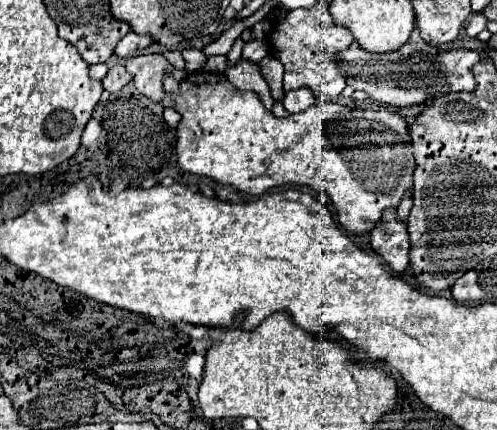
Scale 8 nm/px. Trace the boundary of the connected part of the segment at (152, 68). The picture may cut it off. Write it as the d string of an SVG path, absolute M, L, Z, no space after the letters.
M150 53L150 55L138 55L138 57L128 57L124 61L124 67L134 75L134 85L136 89L150 97L152 101L162 101L164 89L162 89L162 79L166 73L172 73L178 81L186 77L186 71L174 69L164 55L160 53Z

